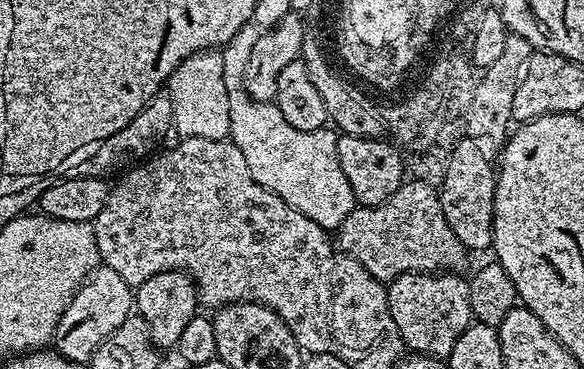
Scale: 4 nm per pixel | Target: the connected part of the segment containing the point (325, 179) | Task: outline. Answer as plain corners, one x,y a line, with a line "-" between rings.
248,22
230,37
230,41
224,44
220,51
222,57
222,77
226,77
226,89
230,97
230,138
233,143
242,149
242,157
246,157
246,165
250,165
250,177
258,181
270,193
282,197
286,205
298,209
298,213
306,213
318,225
325,229
338,229
342,221
355,207
358,206
354,193
350,189
350,183
346,181
346,173
342,173
342,165
338,165
338,149
336,148
337,132
327,126
319,127
317,131
303,131
294,129
286,117
277,109
275,102
258,103
246,93
244,88
244,74
246,73
246,61
250,61
250,53
258,41
261,28
255,23

